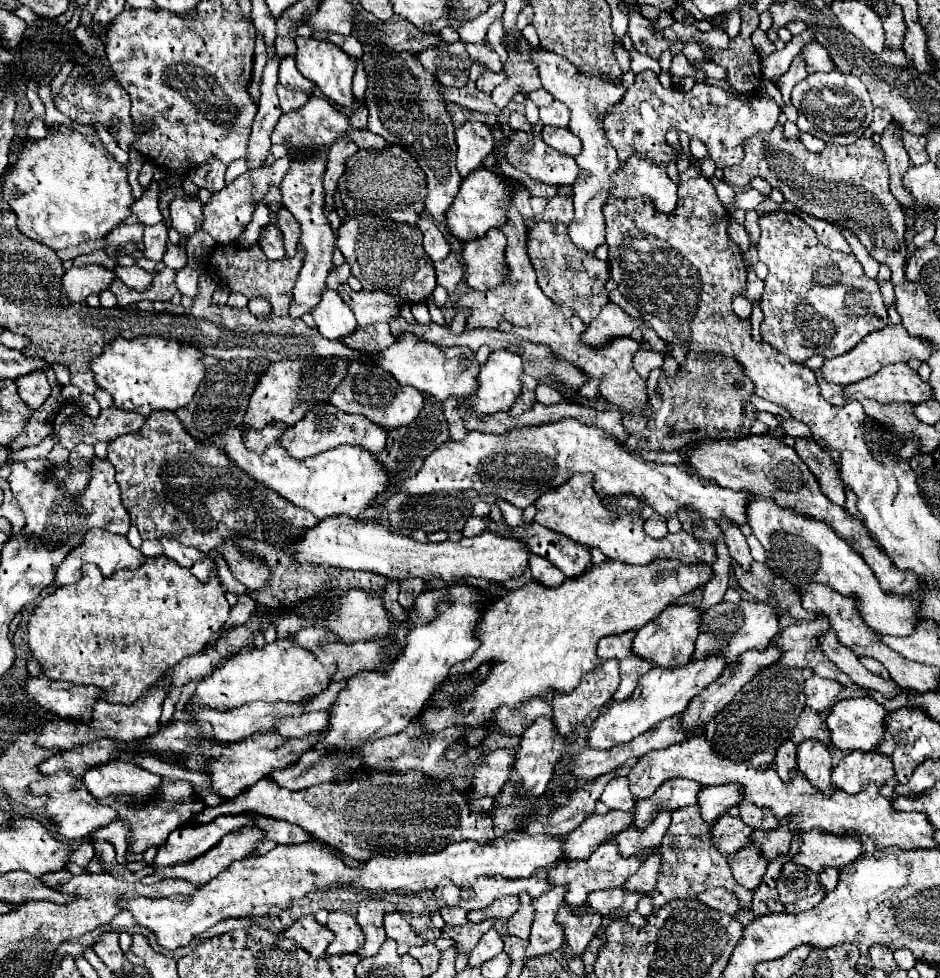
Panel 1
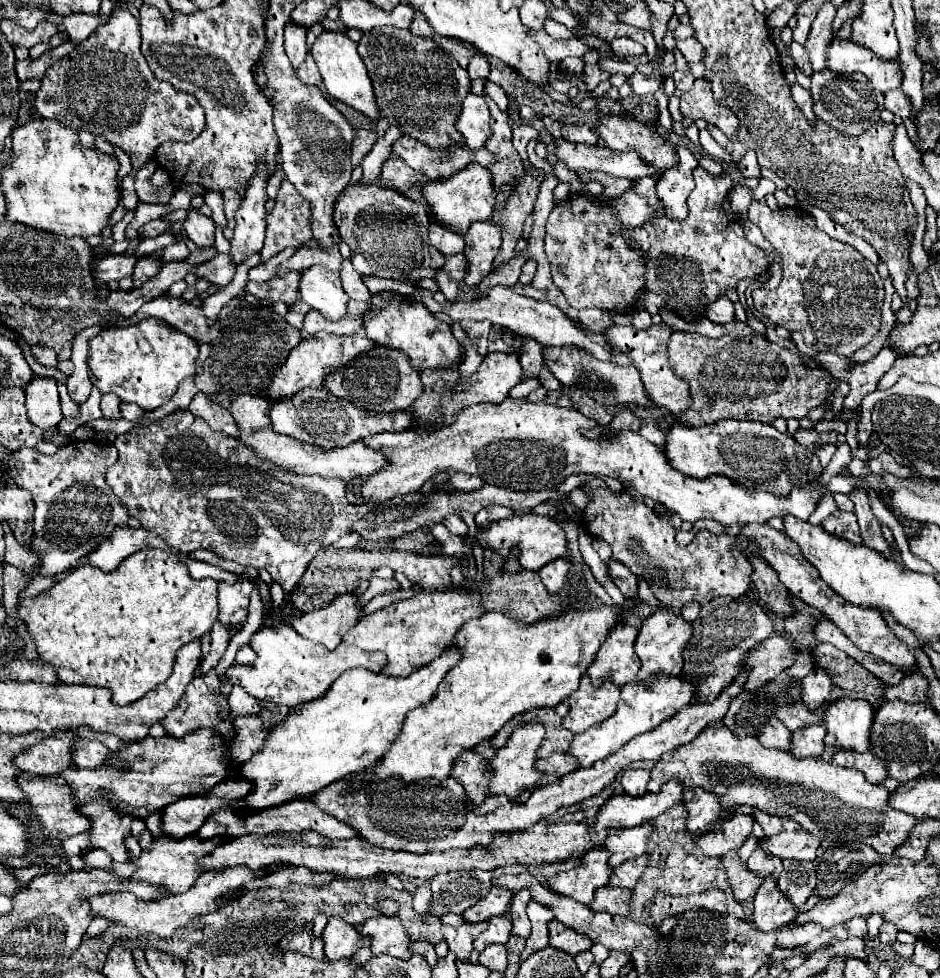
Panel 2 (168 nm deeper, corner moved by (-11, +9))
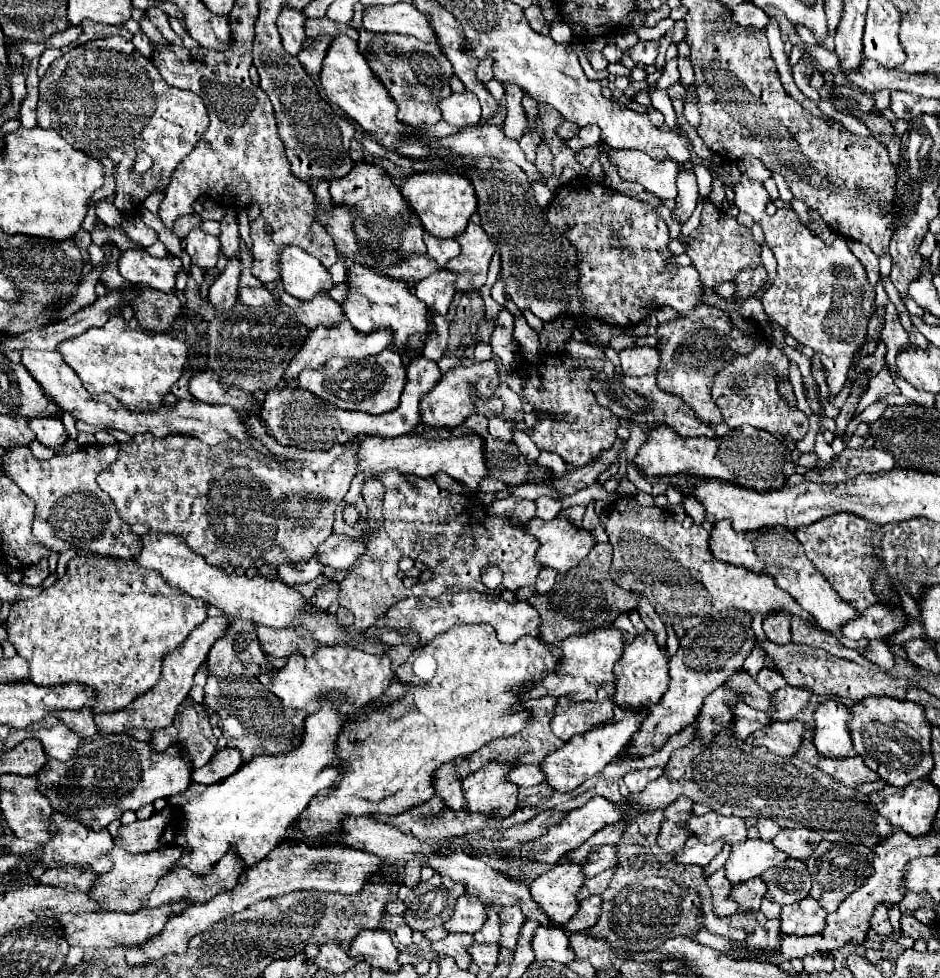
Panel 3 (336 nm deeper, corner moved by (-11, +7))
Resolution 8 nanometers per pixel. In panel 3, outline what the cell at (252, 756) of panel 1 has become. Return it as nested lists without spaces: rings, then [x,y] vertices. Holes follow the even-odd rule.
[[[111,733],[111,735],[93,735],[79,751],[77,757],[73,757],[67,763],[59,763],[55,759],[47,761],[43,769],[39,771],[39,789],[41,793],[51,801],[51,807],[59,813],[65,813],[73,819],[79,819],[81,823],[89,825],[91,829],[99,831],[107,827],[111,821],[121,819],[125,811],[137,811],[143,805],[149,805],[157,799],[167,799],[177,793],[183,793],[191,785],[191,773],[193,773],[193,761],[189,759],[189,753],[183,755],[181,745],[171,745],[167,751],[157,753],[147,741],[139,741],[127,733]]]

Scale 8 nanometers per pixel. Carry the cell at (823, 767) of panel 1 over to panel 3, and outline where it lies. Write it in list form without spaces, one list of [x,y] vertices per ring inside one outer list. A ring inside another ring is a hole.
[[[797,719],[775,721],[775,723],[763,727],[761,731],[755,731],[755,735],[751,735],[751,739],[747,739],[747,743],[767,747],[769,751],[773,751],[779,757],[791,757],[799,751],[801,743],[803,743],[803,735],[807,731],[809,731],[809,727]]]

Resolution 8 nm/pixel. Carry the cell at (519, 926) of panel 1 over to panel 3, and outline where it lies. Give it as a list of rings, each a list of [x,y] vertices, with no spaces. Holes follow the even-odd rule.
[[[511,905],[511,907],[503,907],[499,917],[501,917],[501,933],[503,933],[499,945],[507,947],[507,949],[515,949],[515,943],[519,939],[519,931],[525,923],[525,915],[519,911],[519,907]]]

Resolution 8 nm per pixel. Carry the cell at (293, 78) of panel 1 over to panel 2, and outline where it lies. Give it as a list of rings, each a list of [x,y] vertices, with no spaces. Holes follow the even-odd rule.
[[[293,21],[287,23],[287,27],[285,27],[285,53],[295,69],[303,63],[303,59],[307,57],[307,51],[309,51],[305,45],[305,35],[307,35],[307,29],[303,25],[297,25]]]

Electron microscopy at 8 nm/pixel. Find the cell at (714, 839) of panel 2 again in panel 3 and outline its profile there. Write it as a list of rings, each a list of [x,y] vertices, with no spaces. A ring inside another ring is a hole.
[[[691,835],[681,851],[675,853],[675,863],[679,865],[701,865],[707,867],[715,855],[719,855],[723,849],[723,841],[703,843],[695,835]]]

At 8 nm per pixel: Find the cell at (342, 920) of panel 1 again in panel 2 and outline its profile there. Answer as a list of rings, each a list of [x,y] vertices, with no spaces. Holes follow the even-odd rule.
[[[329,917],[321,939],[325,943],[325,957],[329,961],[349,959],[357,949],[369,947],[367,937],[359,937],[359,931],[339,917]]]

